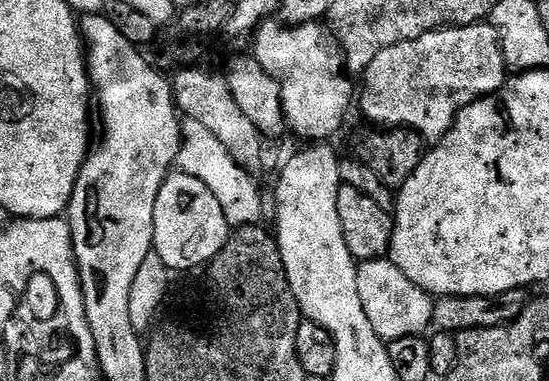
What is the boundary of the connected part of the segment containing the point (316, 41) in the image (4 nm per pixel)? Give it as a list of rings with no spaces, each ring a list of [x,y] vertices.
[[[266,21],[252,44],[253,58],[280,85],[287,128],[308,139],[304,141],[330,141],[341,129],[350,107],[350,83],[345,79],[343,56],[331,36],[320,28],[318,23],[288,27],[278,21]]]

